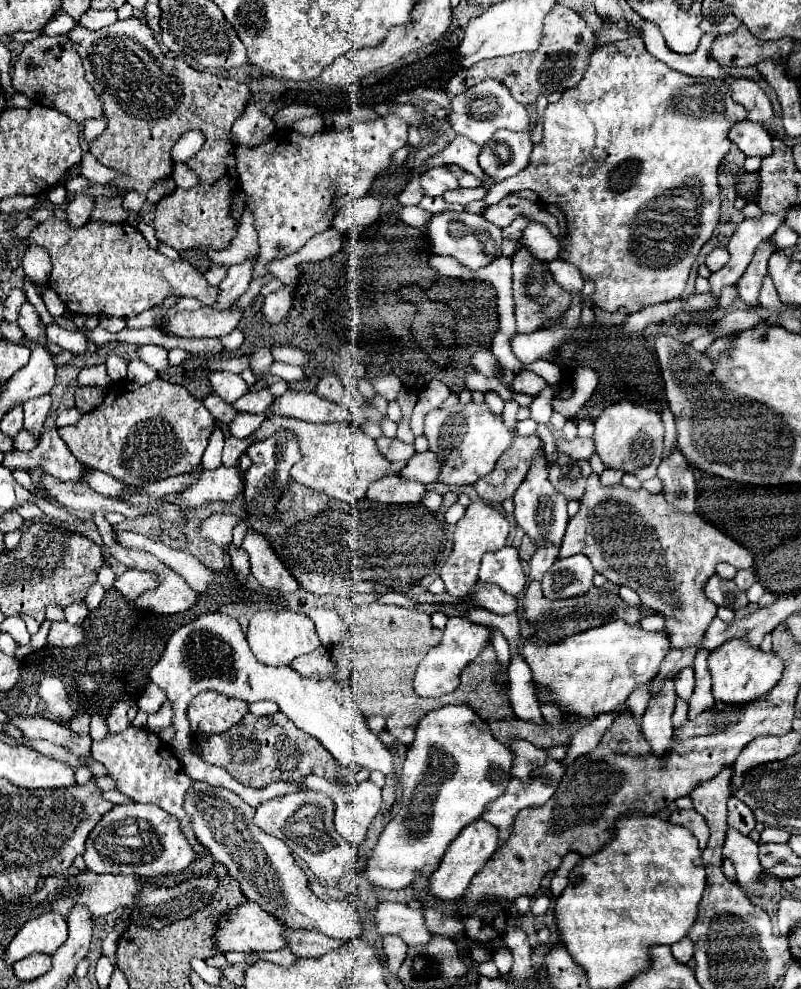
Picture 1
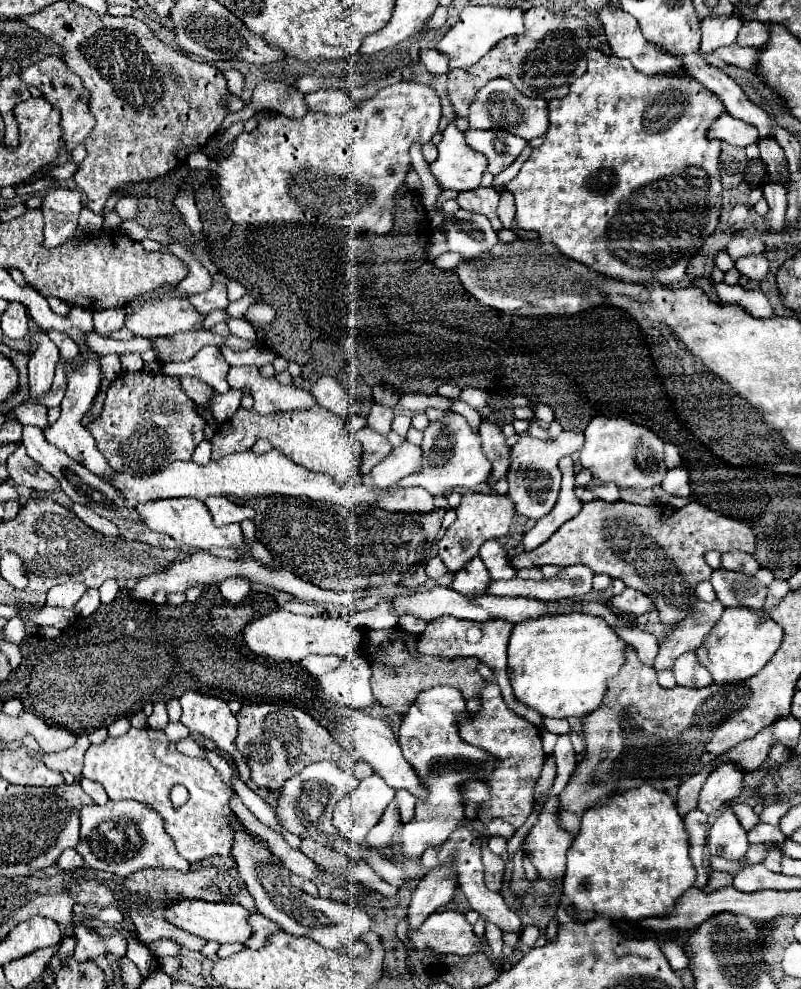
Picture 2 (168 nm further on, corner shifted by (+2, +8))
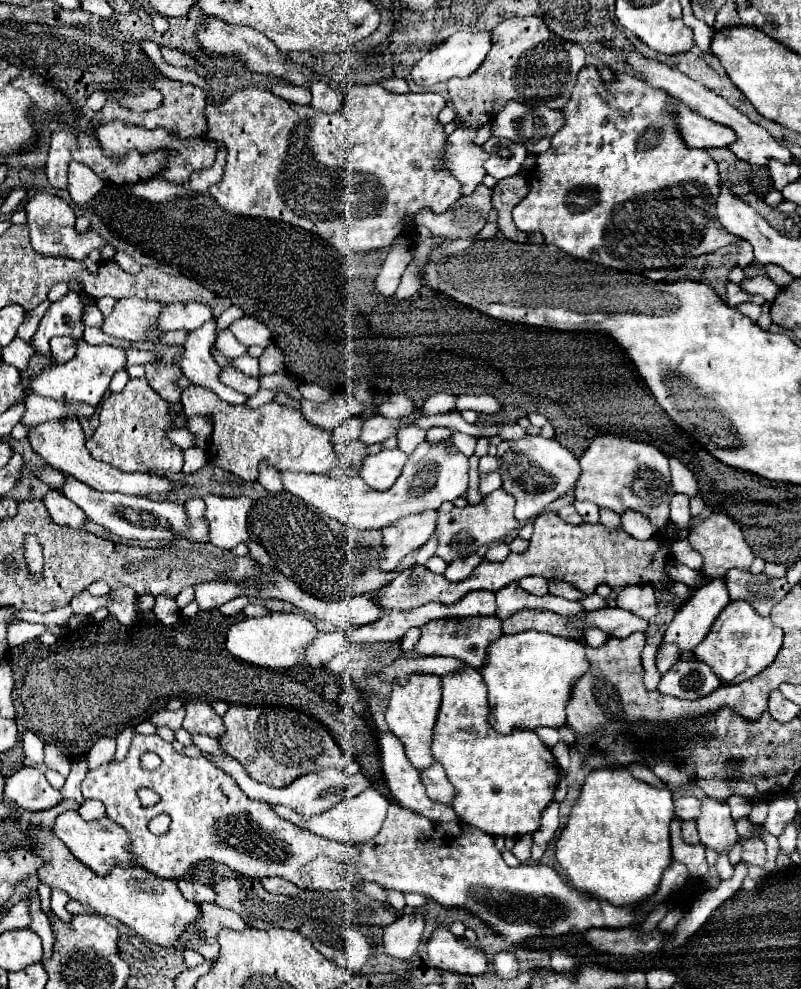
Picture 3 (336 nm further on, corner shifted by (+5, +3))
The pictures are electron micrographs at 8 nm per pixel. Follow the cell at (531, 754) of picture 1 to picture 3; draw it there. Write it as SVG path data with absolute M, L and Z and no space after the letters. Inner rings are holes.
M462 664L458 672L442 676L442 704L434 724L432 756L444 766L456 788L452 808L458 818L490 836L516 838L540 828L542 810L554 800L558 762L532 730L498 734L488 724L490 706L482 676Z

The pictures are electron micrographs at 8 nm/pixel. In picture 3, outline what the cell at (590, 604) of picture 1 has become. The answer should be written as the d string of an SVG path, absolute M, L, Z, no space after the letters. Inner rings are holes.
M628 586L618 592L618 608L634 612L636 616L650 620L658 614L656 592L652 586Z

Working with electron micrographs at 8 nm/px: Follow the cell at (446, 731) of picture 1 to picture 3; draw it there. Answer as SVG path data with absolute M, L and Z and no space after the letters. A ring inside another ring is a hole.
M410 674L406 684L394 682L390 704L386 710L386 722L394 736L400 738L400 742L406 748L406 756L412 762L414 768L426 768L428 764L434 764L434 758L430 754L430 740L432 740L432 728L436 722L436 714L440 708L440 676L434 674Z

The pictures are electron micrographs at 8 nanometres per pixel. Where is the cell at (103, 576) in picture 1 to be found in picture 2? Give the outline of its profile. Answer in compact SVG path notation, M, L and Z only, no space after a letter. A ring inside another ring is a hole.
M107 579L101 587L99 587L99 593L101 593L101 603L111 603L117 595L119 587L117 587L117 581L115 579Z

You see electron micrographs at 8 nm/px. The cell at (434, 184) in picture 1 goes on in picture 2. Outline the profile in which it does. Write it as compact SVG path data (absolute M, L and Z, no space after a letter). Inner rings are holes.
M449 123L443 131L443 139L437 149L439 157L431 163L431 173L445 189L461 193L479 187L481 175L487 169L487 157L475 153L453 123Z

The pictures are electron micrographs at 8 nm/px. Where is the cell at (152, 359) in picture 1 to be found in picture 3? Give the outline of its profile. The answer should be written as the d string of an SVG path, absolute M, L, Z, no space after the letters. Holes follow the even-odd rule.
M94 304L86 308L84 324L86 324L86 326L96 326L96 328L100 328L100 326L102 326L102 312L100 312Z

